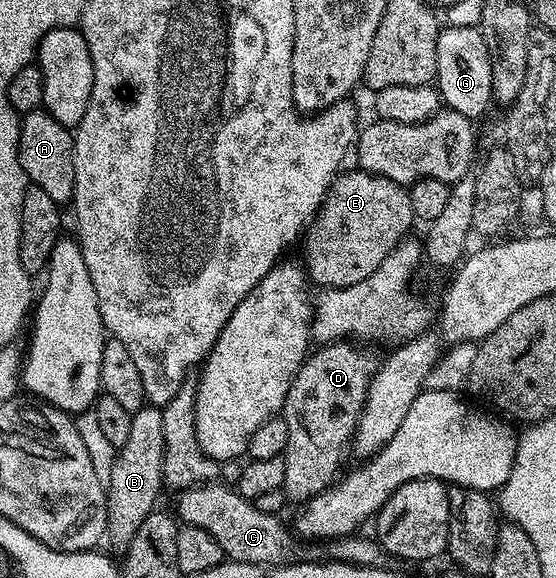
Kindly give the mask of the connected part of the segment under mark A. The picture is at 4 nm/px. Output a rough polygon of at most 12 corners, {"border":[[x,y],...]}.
{"border":[[45,111],[21,118],[19,164],[32,185],[69,204],[73,134]]}

